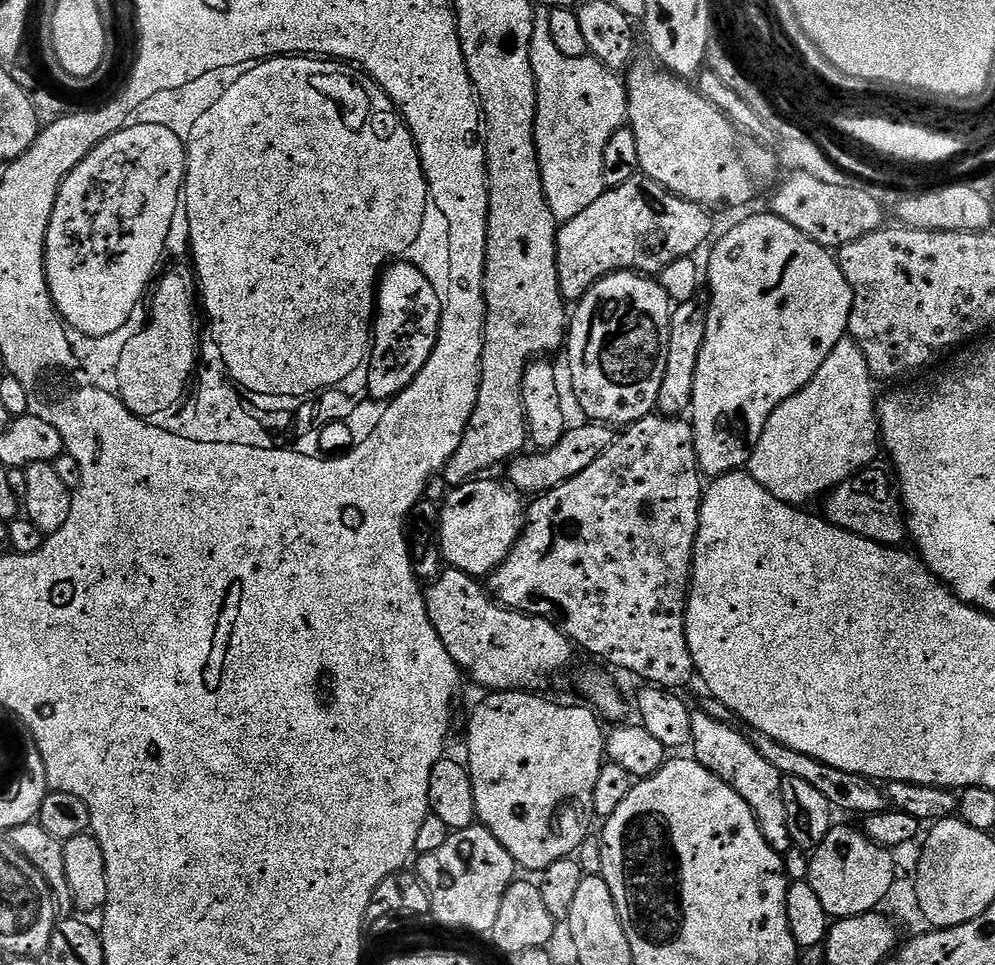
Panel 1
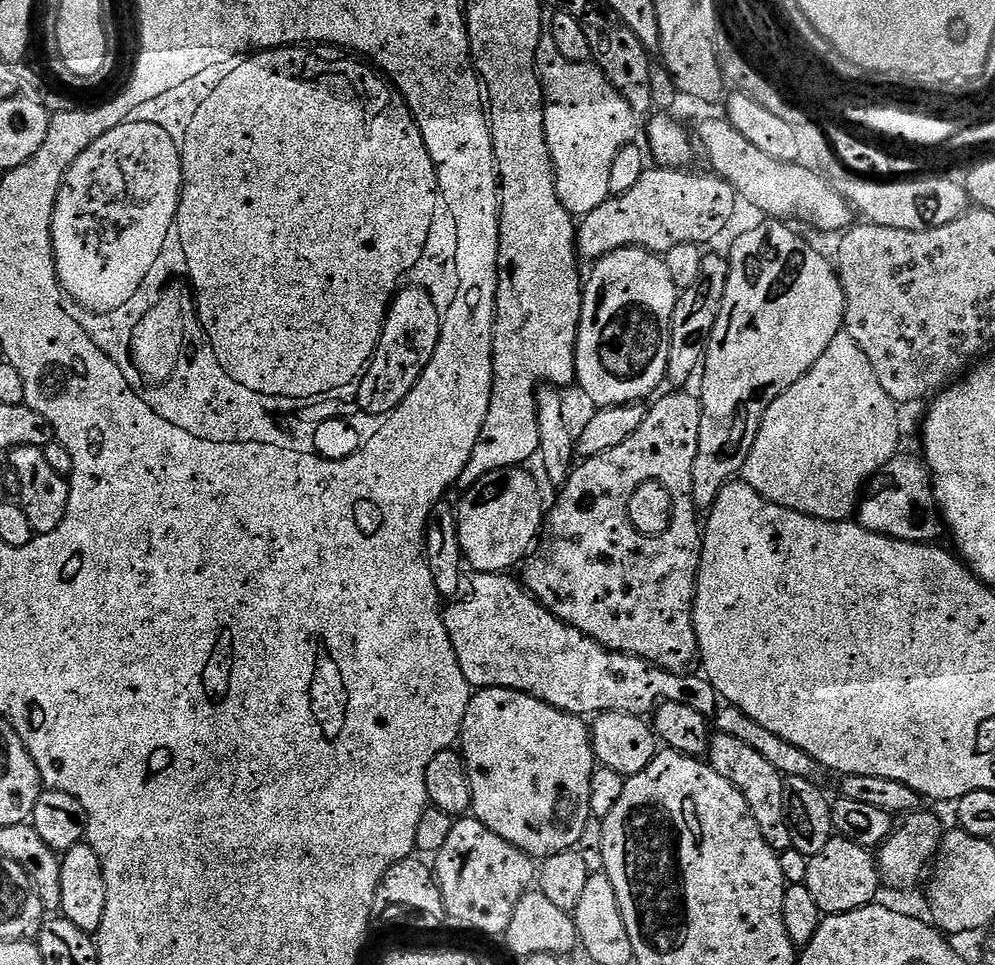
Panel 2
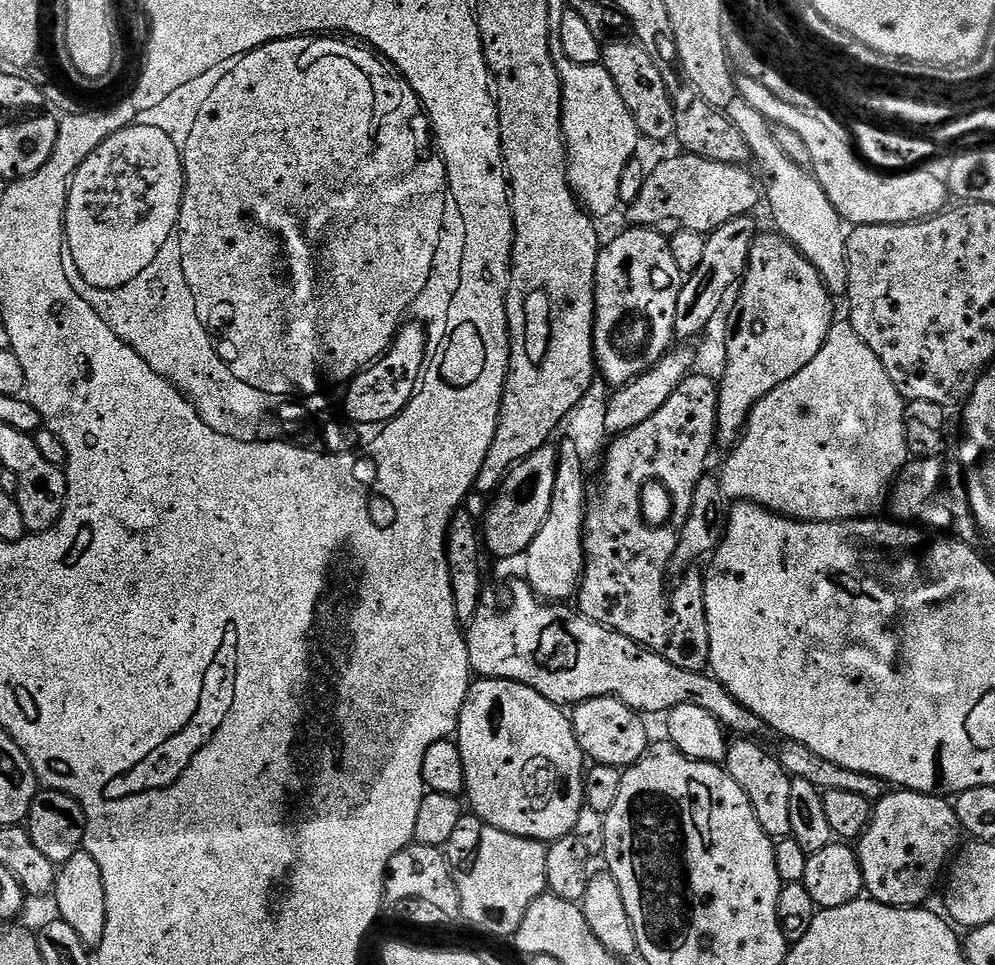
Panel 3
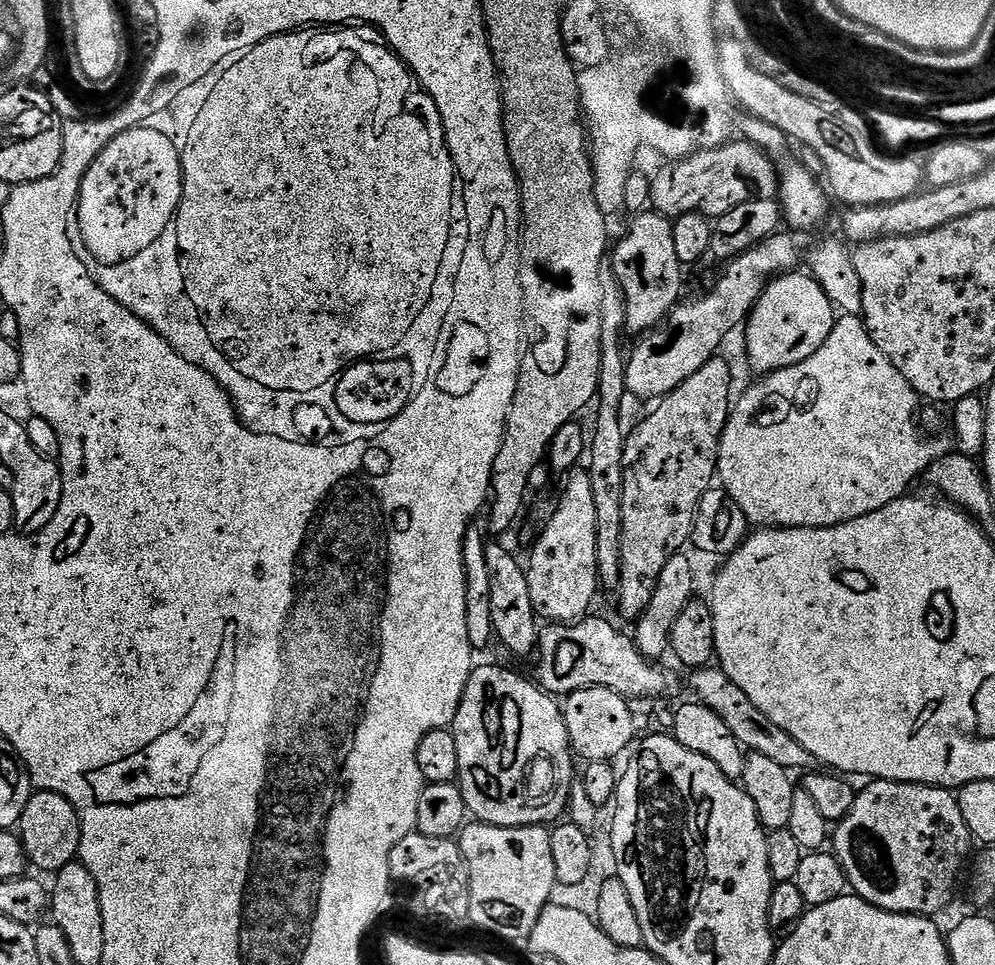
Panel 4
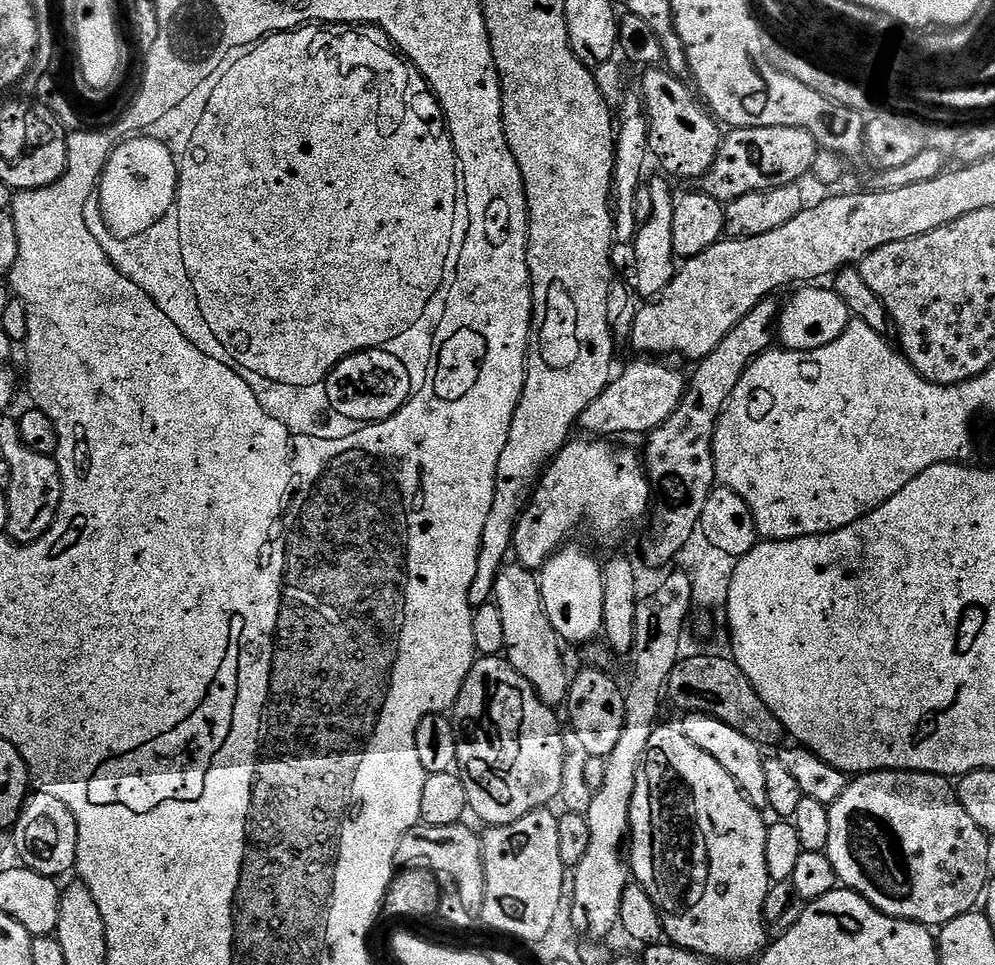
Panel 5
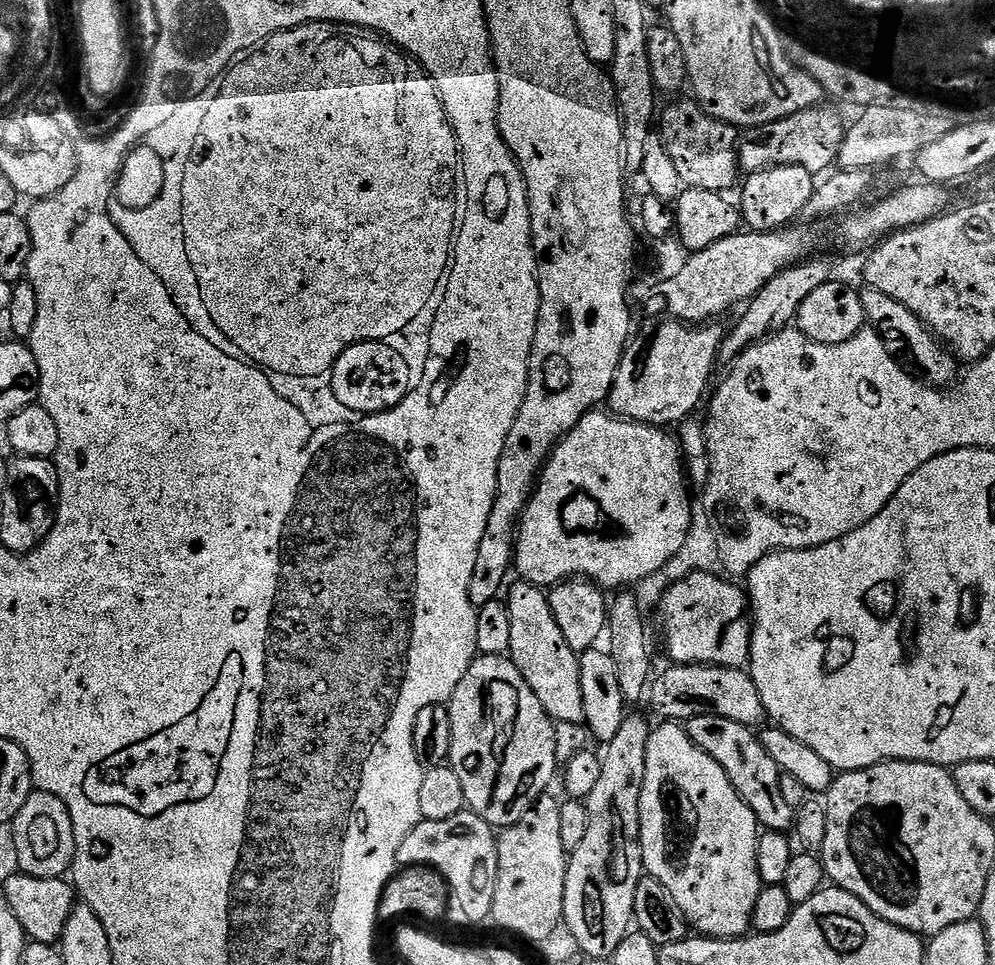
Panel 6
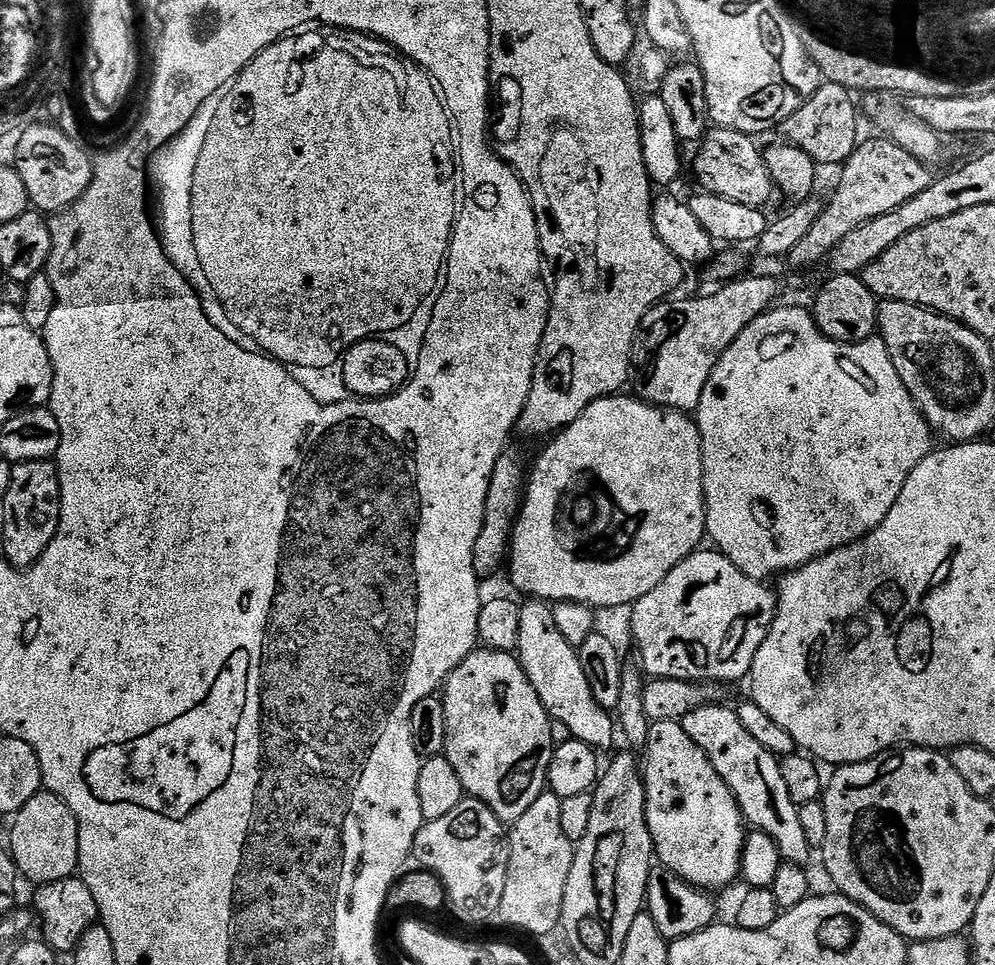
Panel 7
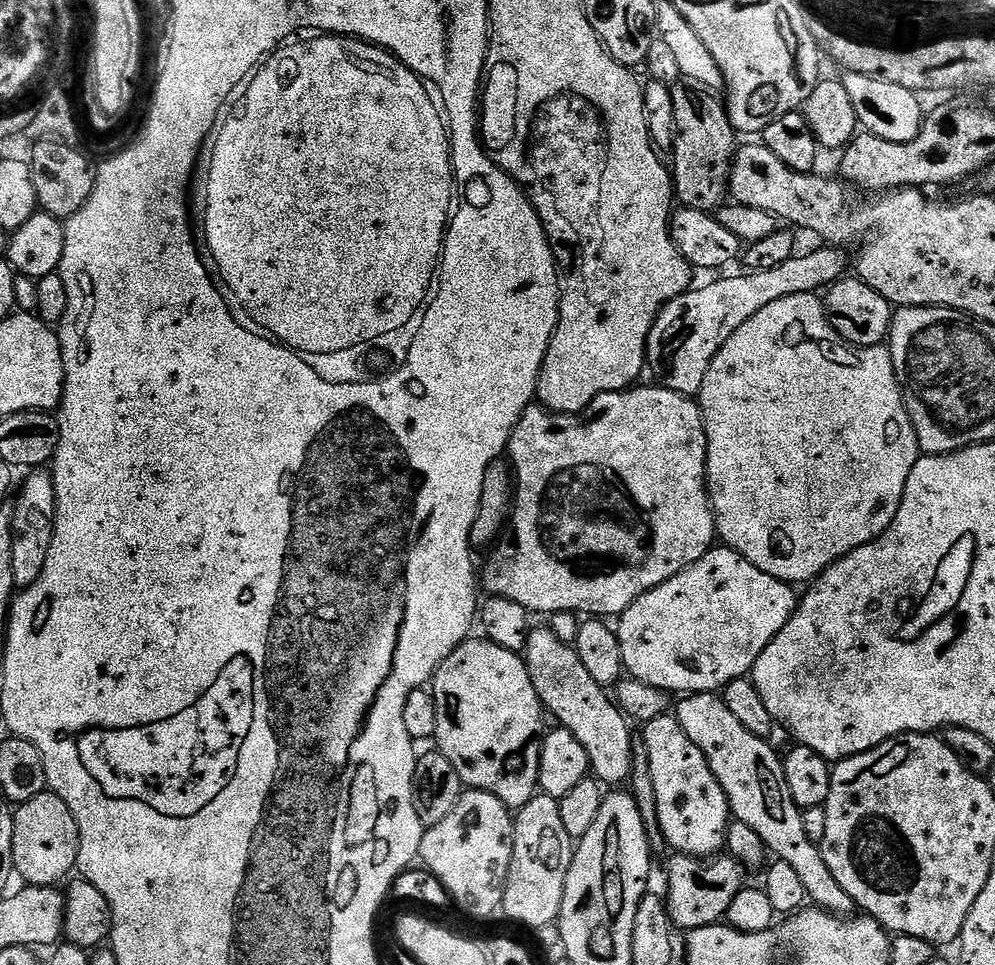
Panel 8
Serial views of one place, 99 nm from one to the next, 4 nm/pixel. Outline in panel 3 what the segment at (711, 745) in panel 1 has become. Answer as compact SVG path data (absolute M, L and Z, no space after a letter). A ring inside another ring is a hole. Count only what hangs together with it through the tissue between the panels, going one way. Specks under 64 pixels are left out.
M736 738L728 745L728 753L722 765L725 772L742 786L746 798L750 798L750 806L754 806L754 814L758 818L758 826L766 830L773 841L791 837L790 830L790 786L793 777L780 765L771 751L763 748L763 743L752 738Z

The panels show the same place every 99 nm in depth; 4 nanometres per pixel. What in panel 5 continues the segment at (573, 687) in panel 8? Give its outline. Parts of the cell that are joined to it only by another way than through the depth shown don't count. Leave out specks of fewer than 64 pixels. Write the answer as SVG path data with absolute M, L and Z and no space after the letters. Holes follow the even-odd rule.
M519 562L505 563L492 591L492 600L502 614L502 626L506 626L506 646L503 655L509 666L518 670L526 682L549 706L563 705L568 698L570 671L564 665L564 652L560 635L550 626L546 610L542 606L542 590L537 573Z

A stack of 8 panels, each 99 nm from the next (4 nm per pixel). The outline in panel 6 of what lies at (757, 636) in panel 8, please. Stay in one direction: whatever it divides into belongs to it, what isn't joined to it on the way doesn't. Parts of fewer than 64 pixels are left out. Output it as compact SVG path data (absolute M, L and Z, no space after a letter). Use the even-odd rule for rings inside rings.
M694 572L665 593L664 644L672 664L713 664L744 668L752 645L752 617L745 589L711 572ZM724 579L724 580L723 580ZM732 583L732 584L731 584Z

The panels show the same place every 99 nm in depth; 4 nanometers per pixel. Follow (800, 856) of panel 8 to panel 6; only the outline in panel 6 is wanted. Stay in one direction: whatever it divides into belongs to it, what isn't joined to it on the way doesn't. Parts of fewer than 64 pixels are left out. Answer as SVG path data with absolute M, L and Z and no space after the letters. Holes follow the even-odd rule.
M714 714L699 716L686 724L688 736L699 748L706 750L722 770L730 778L736 792L750 806L760 823L761 829L769 832L787 833L794 824L794 809L782 798L782 775L780 767L766 754L759 735L753 729L742 726L738 722L730 722L730 718L718 718Z

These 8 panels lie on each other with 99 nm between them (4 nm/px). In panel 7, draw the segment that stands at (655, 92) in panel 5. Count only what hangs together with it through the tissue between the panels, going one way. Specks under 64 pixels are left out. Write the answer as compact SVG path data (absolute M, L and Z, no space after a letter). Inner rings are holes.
M713 127L699 141L696 161L692 168L696 171L699 187L710 194L718 194L722 198L730 198L730 202L742 202L742 206L763 209L774 195L774 185L770 170L764 161L761 145L756 145L751 135L729 128Z

